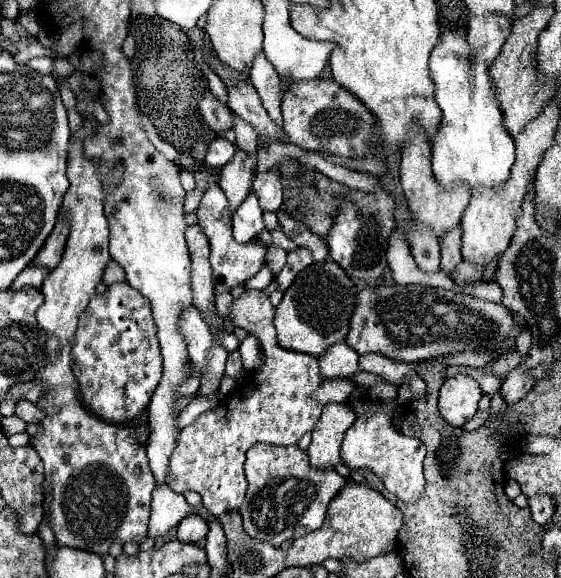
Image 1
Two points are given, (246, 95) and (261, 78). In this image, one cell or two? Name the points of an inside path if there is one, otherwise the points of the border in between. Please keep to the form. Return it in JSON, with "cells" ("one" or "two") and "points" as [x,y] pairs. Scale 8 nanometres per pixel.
{"cells":"two","points":[[248,80],[258,91],[263,107],[268,112],[268,116],[273,120],[273,123],[279,129],[283,129]]}

